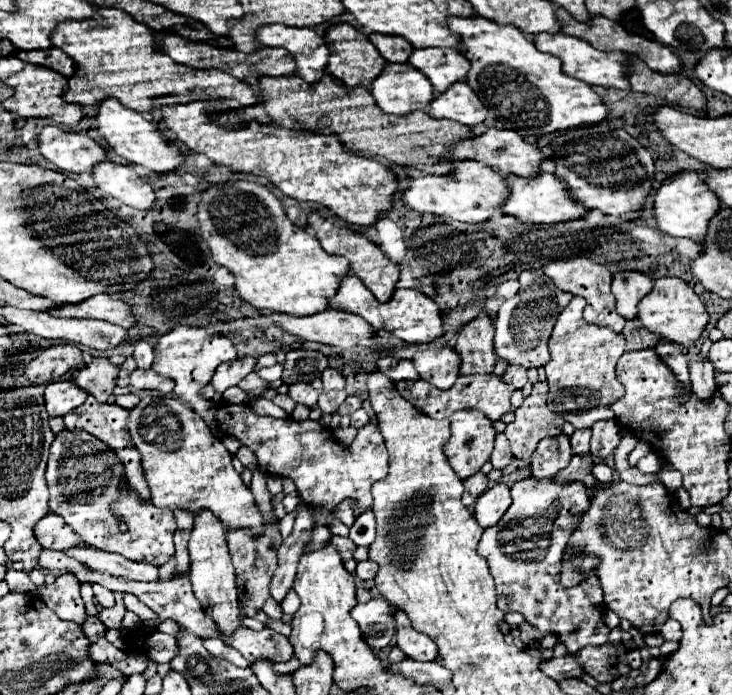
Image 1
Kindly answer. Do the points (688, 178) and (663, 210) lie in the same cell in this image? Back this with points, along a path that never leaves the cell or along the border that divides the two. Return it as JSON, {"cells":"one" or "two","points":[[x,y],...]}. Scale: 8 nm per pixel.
{"cells":"one","points":[[672,191]]}

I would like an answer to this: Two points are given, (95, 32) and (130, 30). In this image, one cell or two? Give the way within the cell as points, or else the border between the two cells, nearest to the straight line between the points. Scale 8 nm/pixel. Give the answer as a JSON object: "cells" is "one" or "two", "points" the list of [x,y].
{"cells":"one","points":[[113,36]]}

